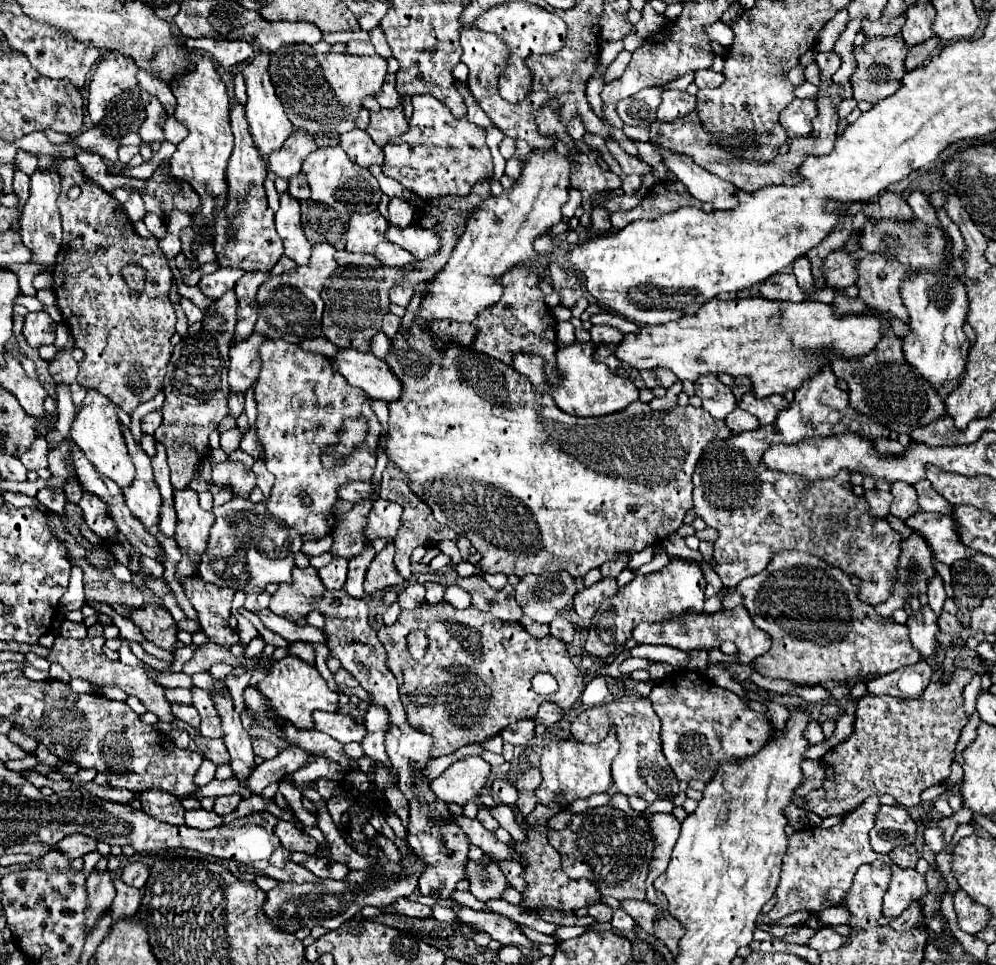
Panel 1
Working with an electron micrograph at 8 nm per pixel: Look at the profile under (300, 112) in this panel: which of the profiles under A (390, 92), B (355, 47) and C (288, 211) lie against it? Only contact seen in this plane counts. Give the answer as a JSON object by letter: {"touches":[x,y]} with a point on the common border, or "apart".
{"A":{"touches":[381,85]},"B":{"touches":[359,54]},"C":"apart"}

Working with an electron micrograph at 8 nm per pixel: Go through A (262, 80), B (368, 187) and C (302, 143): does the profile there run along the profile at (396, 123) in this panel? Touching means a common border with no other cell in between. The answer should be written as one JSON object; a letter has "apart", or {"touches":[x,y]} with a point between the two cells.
{"A":"apart","B":"apart","C":"apart"}

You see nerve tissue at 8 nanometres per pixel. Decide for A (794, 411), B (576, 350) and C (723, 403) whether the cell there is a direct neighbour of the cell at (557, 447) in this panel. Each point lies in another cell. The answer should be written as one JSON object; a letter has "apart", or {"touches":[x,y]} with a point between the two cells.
{"A":{"touches":[698,462]},"B":{"touches":[587,416]},"C":{"touches":[711,415]}}

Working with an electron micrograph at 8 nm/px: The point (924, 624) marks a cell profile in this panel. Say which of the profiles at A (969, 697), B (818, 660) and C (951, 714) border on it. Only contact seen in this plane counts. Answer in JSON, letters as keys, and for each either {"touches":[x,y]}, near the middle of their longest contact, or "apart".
{"A":"apart","B":{"touches":[910,641]},"C":"apart"}

